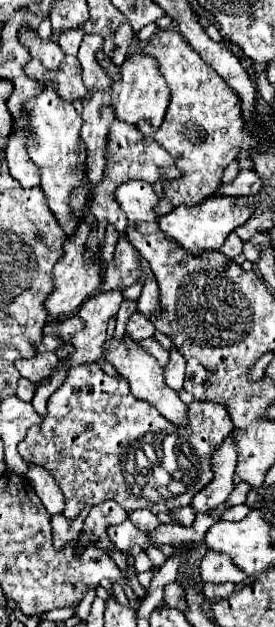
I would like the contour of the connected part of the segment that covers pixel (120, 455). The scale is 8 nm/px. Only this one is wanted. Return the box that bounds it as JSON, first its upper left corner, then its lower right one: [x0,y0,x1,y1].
[17,363,233,519]

